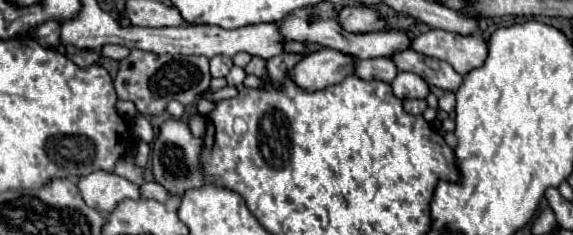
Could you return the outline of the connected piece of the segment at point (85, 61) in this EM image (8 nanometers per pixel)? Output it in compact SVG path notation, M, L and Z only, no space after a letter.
M91 49L91 51L85 51L85 53L77 53L77 55L73 55L73 61L77 63L77 65L83 65L83 67L87 67L87 65L91 65L91 63L97 63L101 57L99 57L99 49Z

